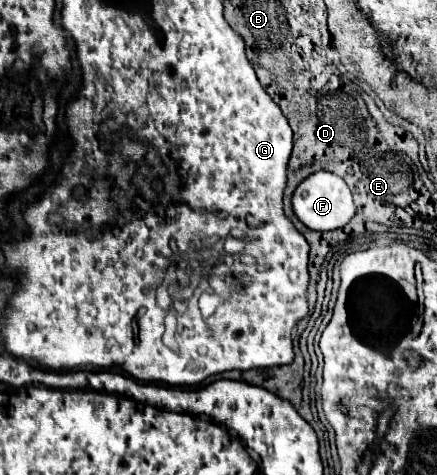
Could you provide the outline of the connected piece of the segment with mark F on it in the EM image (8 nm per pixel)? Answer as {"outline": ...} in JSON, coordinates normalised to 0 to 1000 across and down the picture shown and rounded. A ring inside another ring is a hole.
{"outline":[[[719,362],[709,375],[700,375],[696,383],[682,387],[682,396],[668,408],[668,442],[677,451],[677,459],[709,484],[769,484],[792,476],[805,455],[815,451],[815,434],[805,425],[805,408],[792,392],[792,383],[760,366],[760,362]]]}

